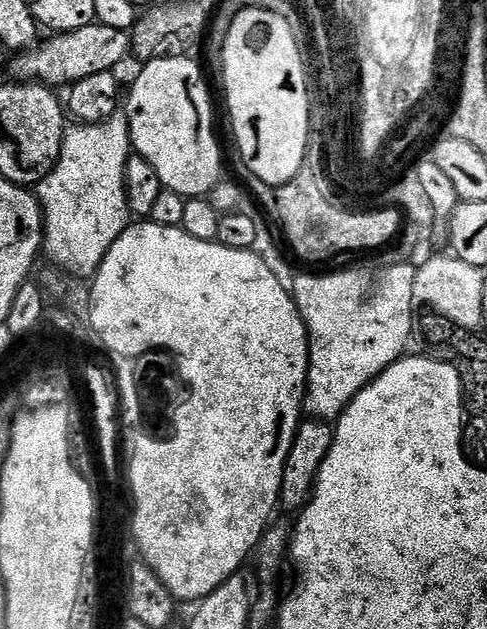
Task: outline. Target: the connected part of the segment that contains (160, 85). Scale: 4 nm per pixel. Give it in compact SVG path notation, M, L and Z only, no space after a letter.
M166 55L160 59L152 59L144 62L142 66L140 66L143 68L140 69L139 76L135 79L135 84L131 87L131 96L129 96L128 99L126 96L125 99L125 114L128 123L131 124L131 145L134 154L145 157L149 161L149 165L153 165L153 169L157 169L157 177L161 177L161 181L166 190L182 195L187 199L197 199L207 196L225 175L225 173L223 173L223 159L219 156L219 143L215 140L215 115L211 112L211 95L207 92L209 83L205 78L204 68L200 66L200 64L199 68L198 65L194 63L195 61L194 58L186 55Z

